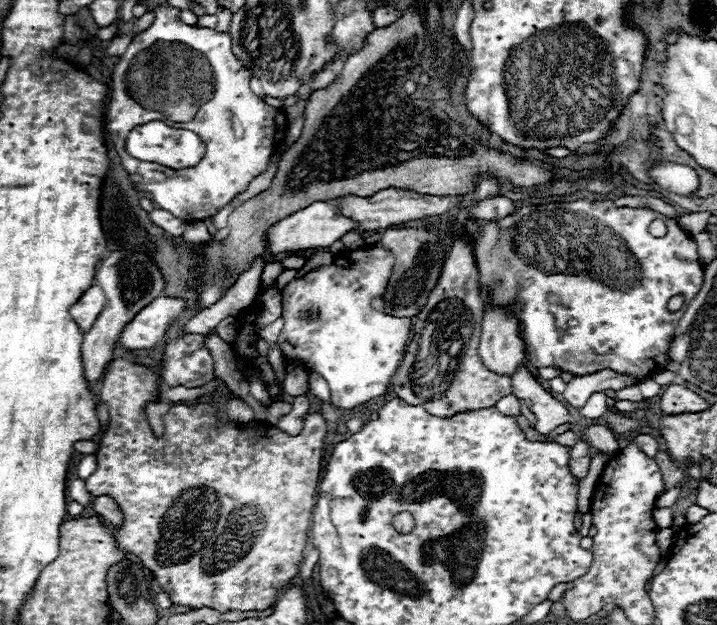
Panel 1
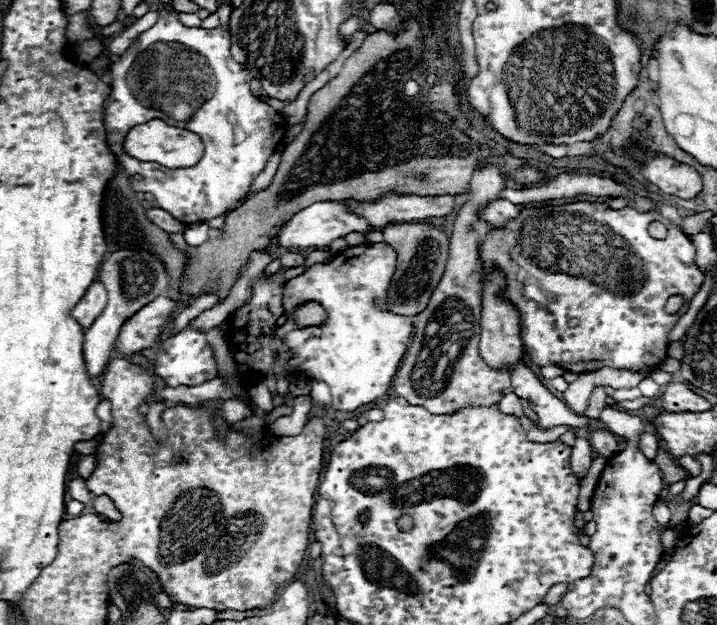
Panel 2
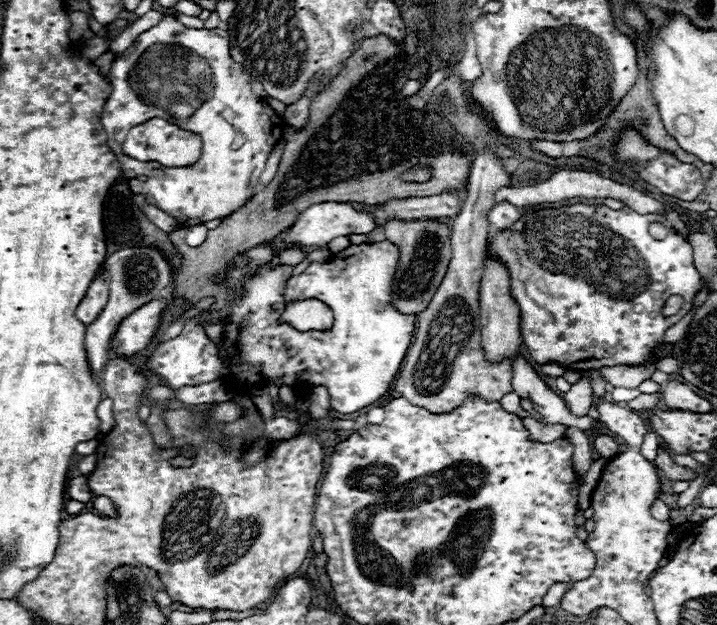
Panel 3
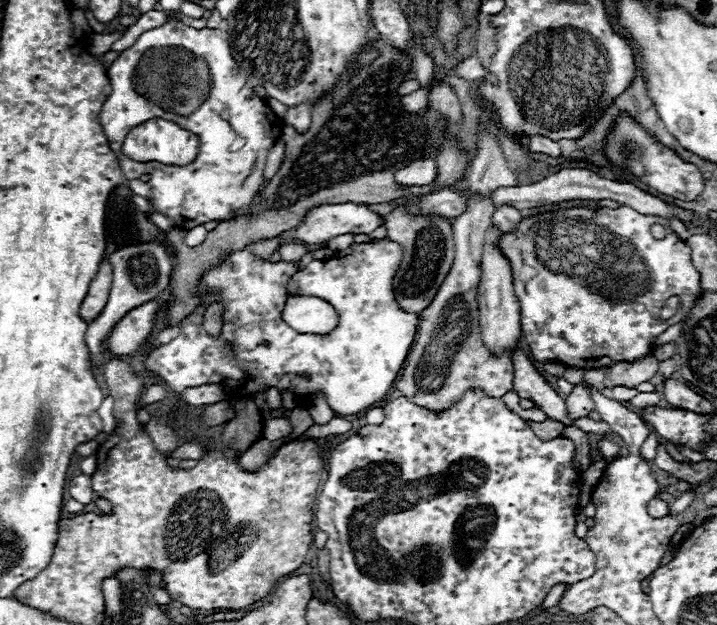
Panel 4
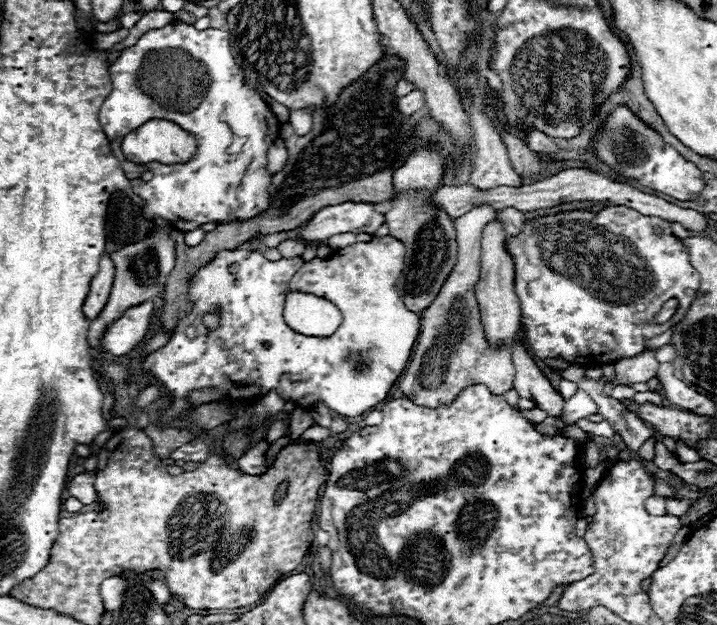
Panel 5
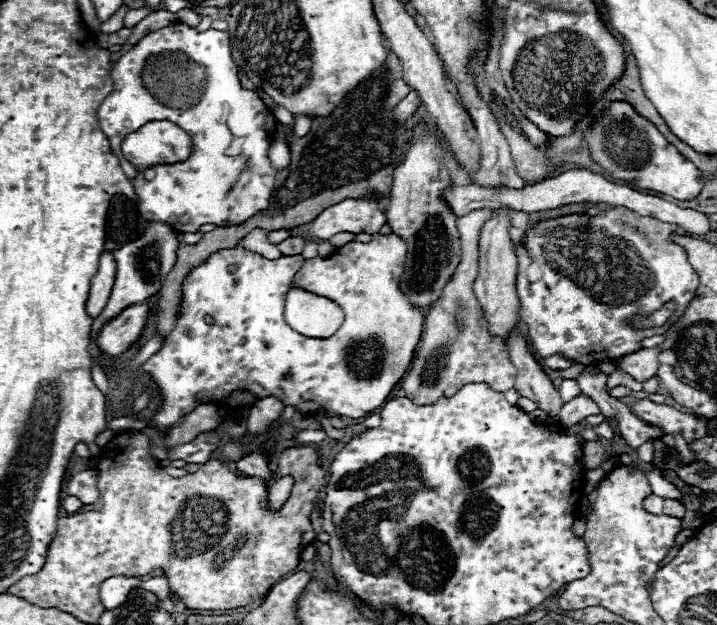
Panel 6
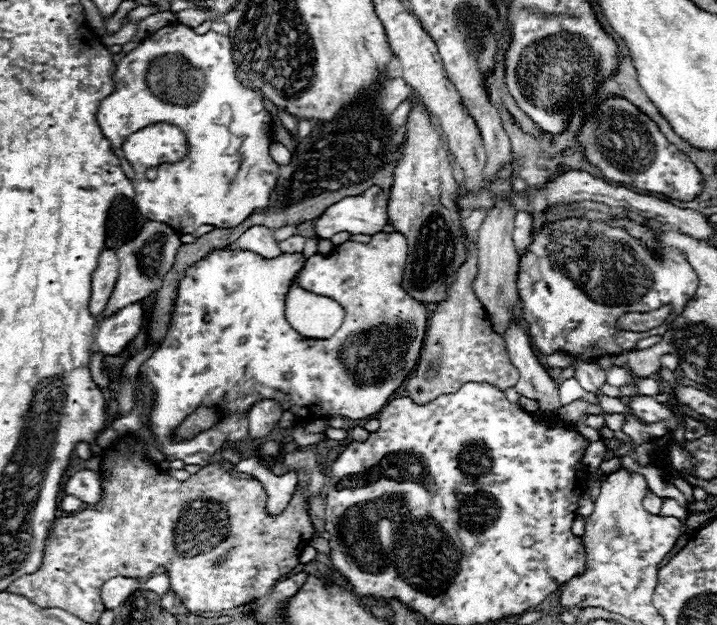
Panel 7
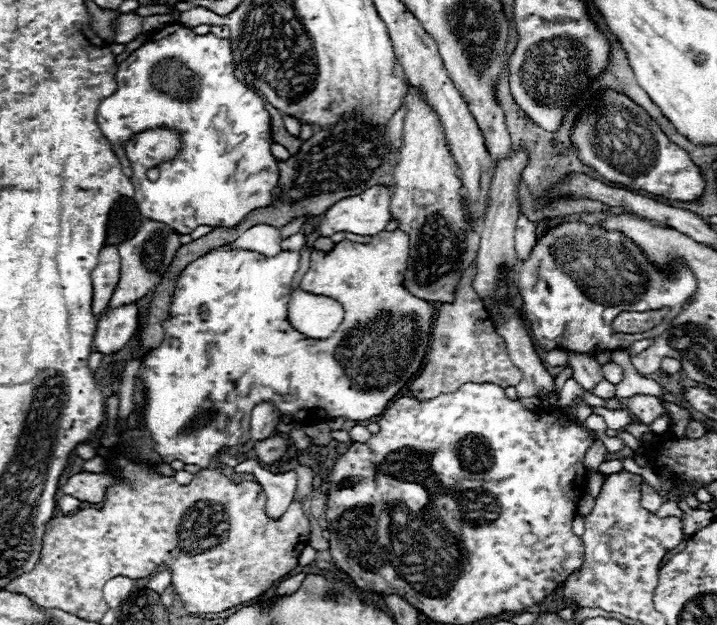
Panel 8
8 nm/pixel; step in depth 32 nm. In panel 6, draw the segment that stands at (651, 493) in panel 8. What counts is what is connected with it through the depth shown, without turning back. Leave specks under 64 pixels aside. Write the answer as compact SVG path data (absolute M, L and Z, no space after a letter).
M650 494L644 498L644 508L650 512L650 514L662 514L662 508L664 508L664 498L656 496L656 494Z

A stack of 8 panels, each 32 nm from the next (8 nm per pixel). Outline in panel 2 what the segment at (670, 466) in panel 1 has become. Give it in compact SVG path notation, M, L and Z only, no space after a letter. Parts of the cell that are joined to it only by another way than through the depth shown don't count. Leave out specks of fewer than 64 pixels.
M658 450L658 456L654 458L654 462L656 462L658 468L662 470L664 482L668 482L668 484L674 484L674 482L678 482L678 480L688 480L688 478L690 478L688 470L684 470L682 466L678 466L678 464L672 460L672 456L670 456L668 452L664 452L664 450Z

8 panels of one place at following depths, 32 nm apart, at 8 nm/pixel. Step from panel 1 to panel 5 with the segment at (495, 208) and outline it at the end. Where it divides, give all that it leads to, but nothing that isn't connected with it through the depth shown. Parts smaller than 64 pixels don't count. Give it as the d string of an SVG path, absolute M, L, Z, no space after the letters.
M504 208L502 212L498 212L498 218L502 218L506 222L506 232L510 236L518 236L526 222L526 214L516 208Z

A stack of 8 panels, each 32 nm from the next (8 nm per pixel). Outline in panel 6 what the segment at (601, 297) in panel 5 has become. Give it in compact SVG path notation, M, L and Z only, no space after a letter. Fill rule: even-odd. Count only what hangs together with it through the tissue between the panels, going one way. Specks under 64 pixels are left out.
M624 206L610 208L604 216L596 216L596 218L572 214L572 216L562 216L562 218L556 218L556 220L544 220L544 222L536 224L534 228L530 228L528 230L528 244L524 248L518 248L516 254L518 254L518 274L520 274L518 276L518 296L520 296L520 302L522 302L522 322L526 324L528 340L530 340L534 352L544 356L544 358L548 358L552 354L562 354L562 356L566 356L566 358L570 358L574 362L580 362L580 364L598 364L604 358L620 358L620 356L638 352L640 350L640 342L644 338L650 338L650 336L656 336L656 334L664 334L684 314L686 306L690 304L690 300L696 296L696 290L698 290L698 274L690 266L690 262L686 258L686 252L680 246L668 242L668 234L672 230L674 230L672 224L664 224L660 220L652 220L648 216L640 216L640 214L636 214L636 212L632 212L632 210L624 208ZM634 228L638 228L640 234L636 234ZM538 268L540 268L540 272L538 272ZM670 300L676 304L676 310L670 316L670 320L666 322L666 326L656 326L656 328L648 328L648 330L634 330L634 328L624 324L624 318L628 318L632 314L640 314L640 316L652 314L652 312L660 310Z

